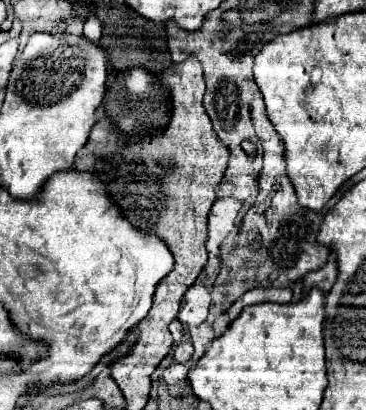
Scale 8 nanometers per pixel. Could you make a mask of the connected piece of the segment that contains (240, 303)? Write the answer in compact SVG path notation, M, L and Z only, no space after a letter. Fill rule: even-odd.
M252 288L246 292L242 298L238 298L230 308L228 316L230 320L238 318L242 308L250 304L260 304L260 302L290 302L292 300L292 290L290 288Z

